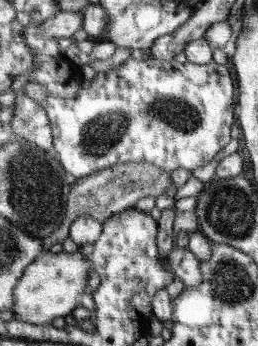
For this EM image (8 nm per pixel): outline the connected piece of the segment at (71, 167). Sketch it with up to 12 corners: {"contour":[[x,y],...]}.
{"contour":[[131,56],[48,111],[72,180],[193,171],[230,142],[226,65]]}

